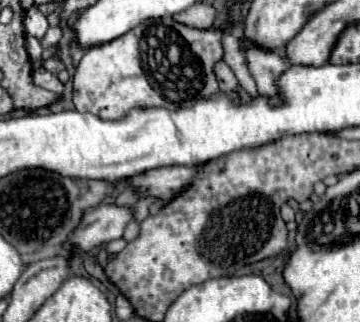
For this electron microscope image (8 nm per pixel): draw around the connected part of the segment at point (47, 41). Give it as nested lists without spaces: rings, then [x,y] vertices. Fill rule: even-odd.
[[[51,26],[51,28],[47,30],[47,34],[45,34],[45,38],[41,40],[43,48],[49,48],[51,44],[57,44],[57,42],[61,40],[61,36],[63,36],[63,30],[61,30],[61,26]]]

